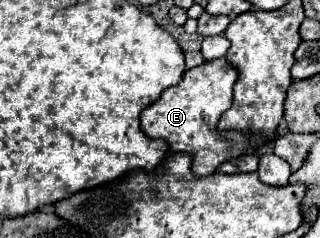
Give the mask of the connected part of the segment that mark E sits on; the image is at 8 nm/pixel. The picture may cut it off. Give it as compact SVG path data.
M226 58L204 62L188 70L180 84L162 92L158 102L150 104L140 120L142 130L150 138L164 138L172 152L188 152L194 158L192 172L196 176L208 176L218 170L220 164L240 158L244 154L258 154L262 142L256 136L244 136L236 130L218 130L218 120L222 112L232 106L232 88L238 78L238 70Z

